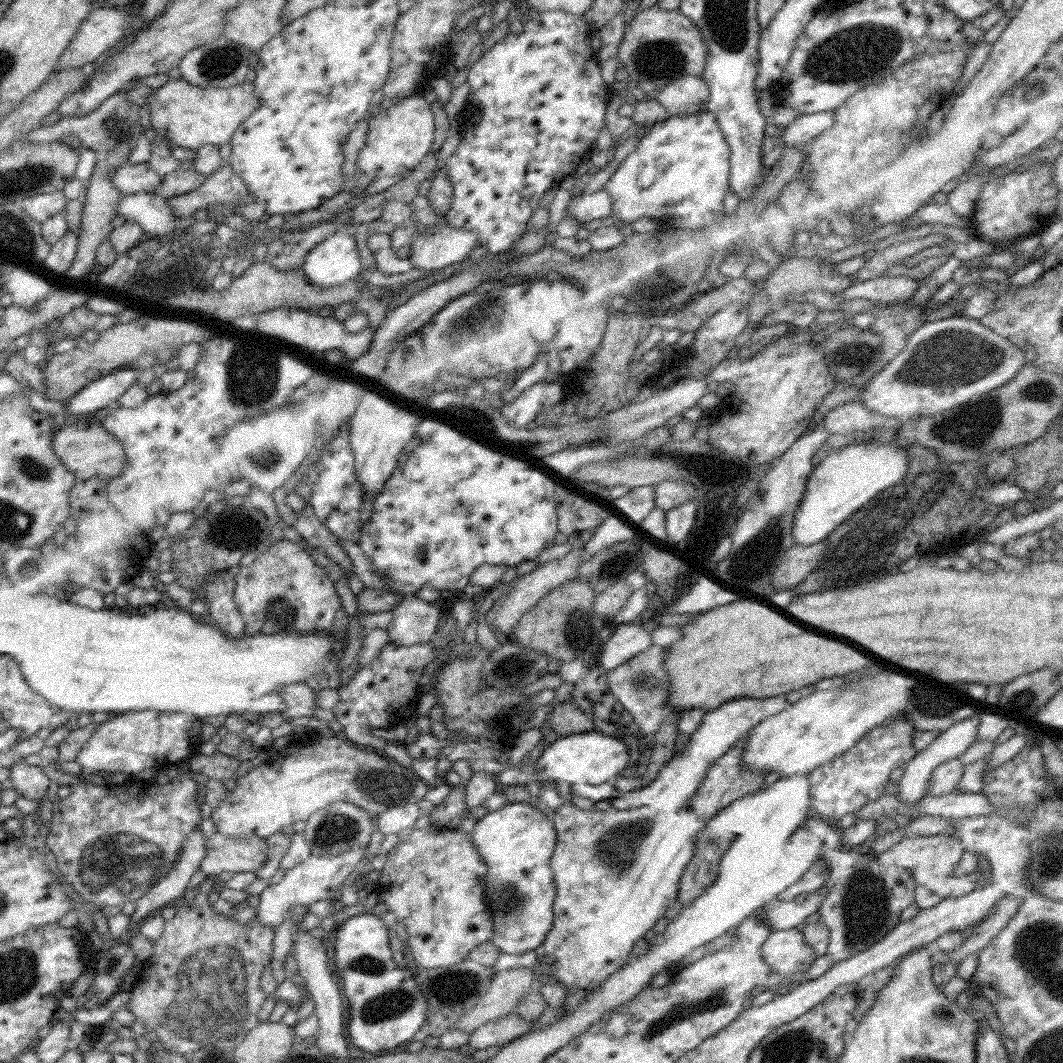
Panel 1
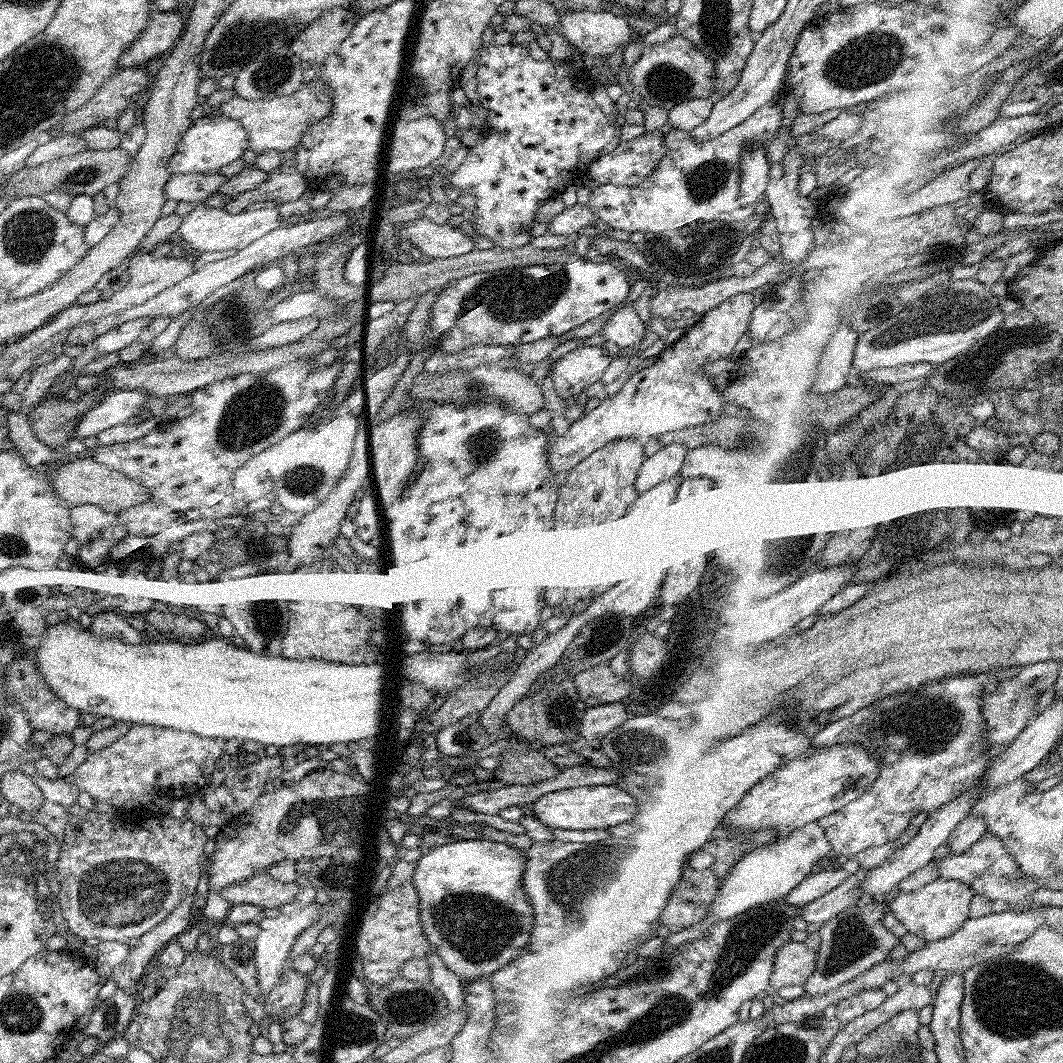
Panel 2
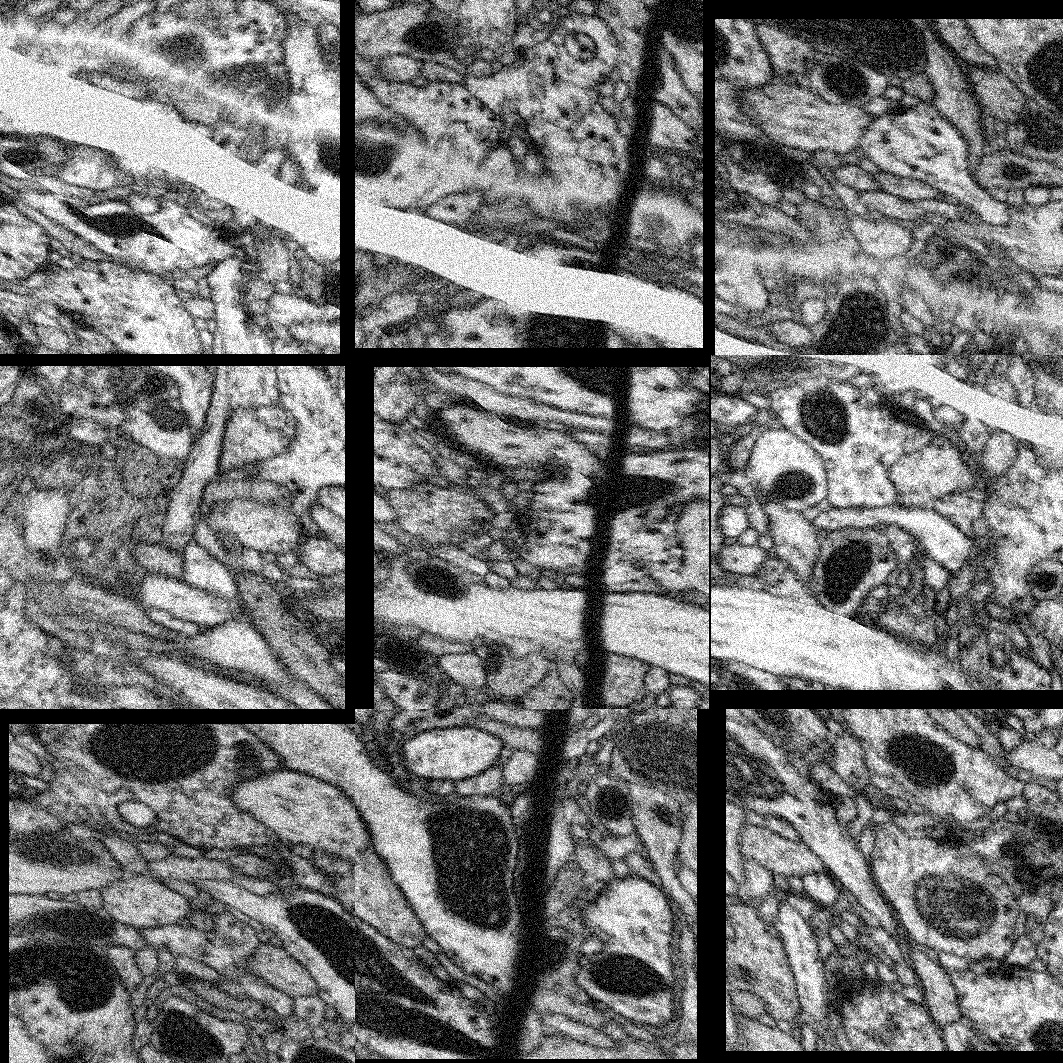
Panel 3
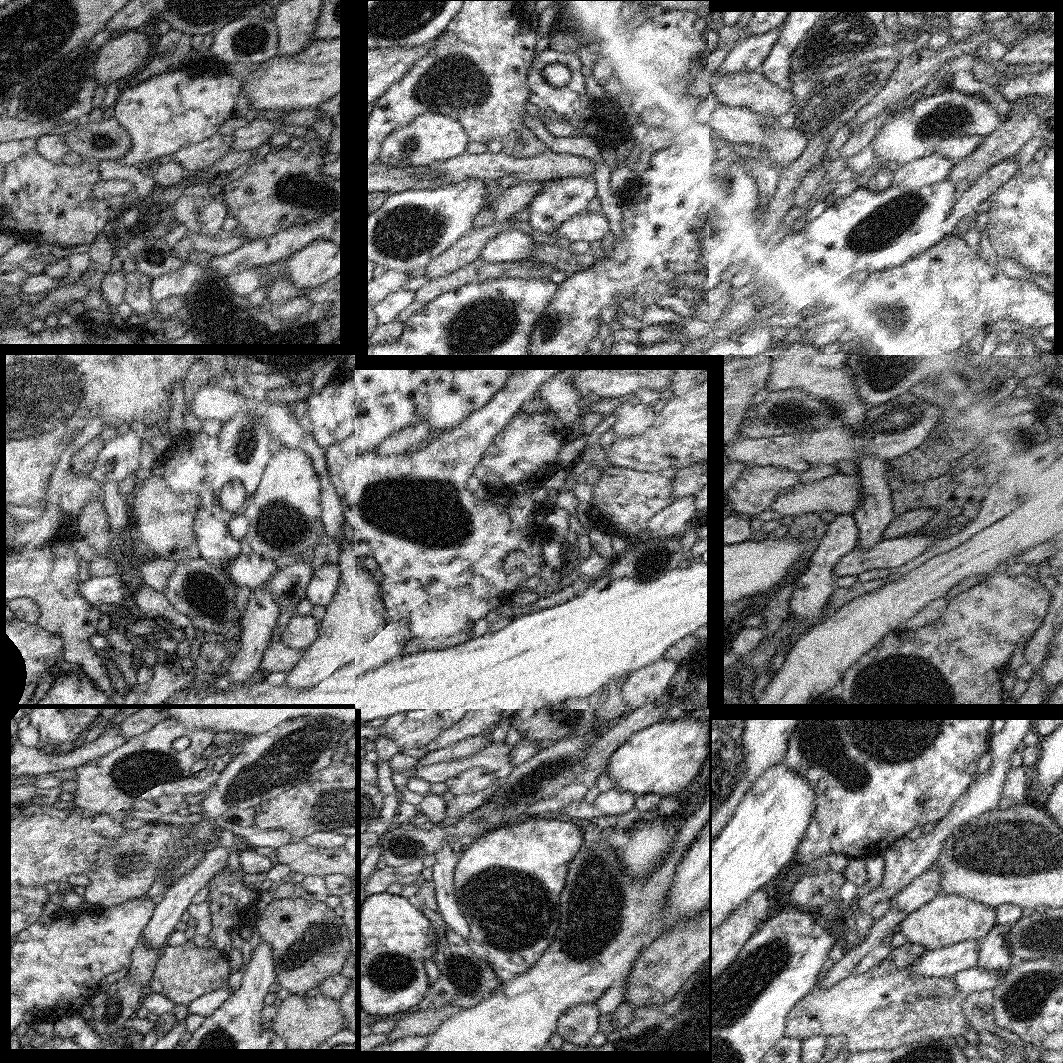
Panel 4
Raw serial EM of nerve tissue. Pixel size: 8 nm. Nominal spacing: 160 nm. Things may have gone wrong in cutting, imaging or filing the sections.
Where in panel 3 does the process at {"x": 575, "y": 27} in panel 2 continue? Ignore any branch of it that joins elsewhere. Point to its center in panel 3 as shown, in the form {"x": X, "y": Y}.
{"x": 484, "y": 12}

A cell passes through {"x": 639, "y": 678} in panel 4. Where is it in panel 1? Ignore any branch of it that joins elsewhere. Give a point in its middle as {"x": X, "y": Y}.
{"x": 628, "y": 639}

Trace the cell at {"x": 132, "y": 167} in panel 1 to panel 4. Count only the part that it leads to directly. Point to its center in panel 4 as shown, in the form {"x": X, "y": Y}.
{"x": 199, "y": 157}

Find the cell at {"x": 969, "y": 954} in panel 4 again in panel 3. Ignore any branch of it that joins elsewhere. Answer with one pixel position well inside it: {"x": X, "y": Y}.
{"x": 226, "y": 949}

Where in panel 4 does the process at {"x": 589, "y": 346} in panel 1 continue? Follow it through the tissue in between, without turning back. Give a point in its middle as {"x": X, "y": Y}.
{"x": 633, "y": 422}

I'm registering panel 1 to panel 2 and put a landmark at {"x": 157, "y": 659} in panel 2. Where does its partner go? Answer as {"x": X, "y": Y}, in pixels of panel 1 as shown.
{"x": 116, "y": 637}

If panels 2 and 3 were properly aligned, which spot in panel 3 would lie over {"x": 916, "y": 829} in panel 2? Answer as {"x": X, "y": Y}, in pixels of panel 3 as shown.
{"x": 154, "y": 833}

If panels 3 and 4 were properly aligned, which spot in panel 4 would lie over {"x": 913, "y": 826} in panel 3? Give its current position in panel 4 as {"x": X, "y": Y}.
{"x": 175, "y": 805}

